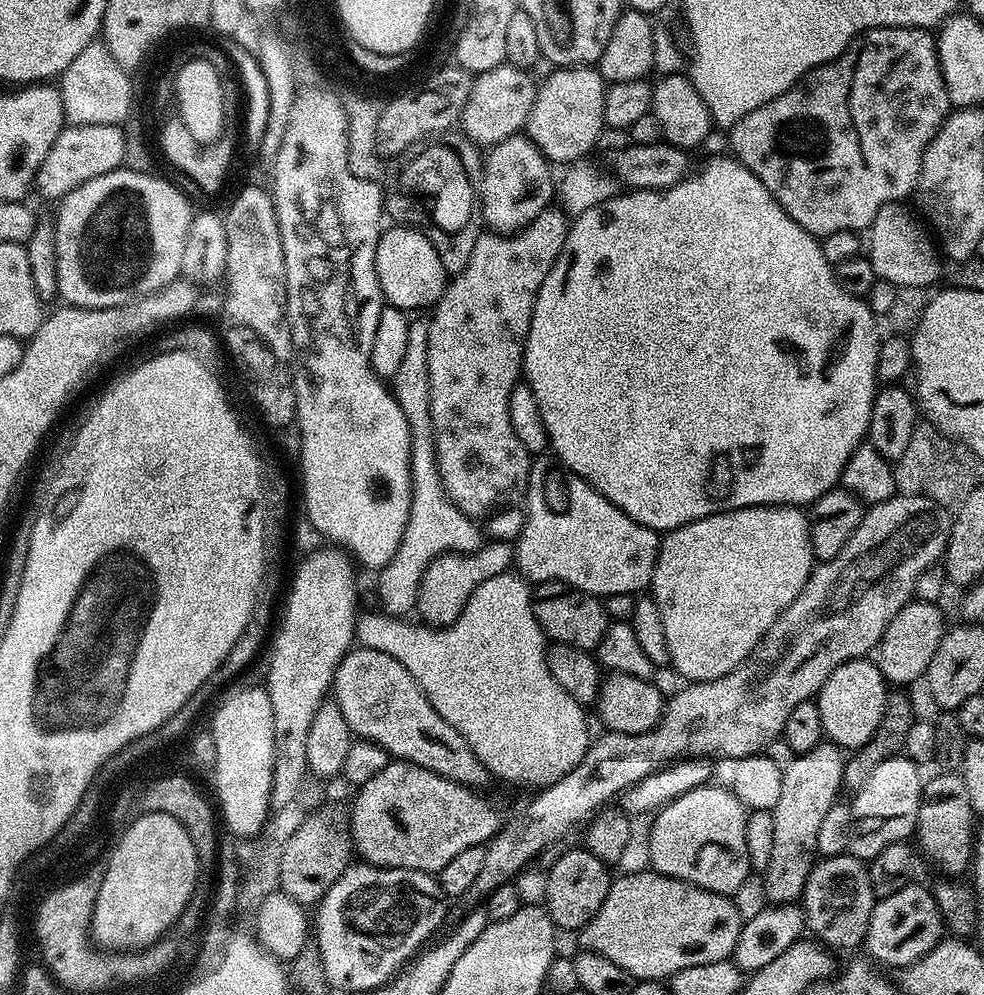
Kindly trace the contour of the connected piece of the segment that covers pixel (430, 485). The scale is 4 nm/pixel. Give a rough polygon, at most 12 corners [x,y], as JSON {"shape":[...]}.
{"shape":[[428,320],[390,378],[410,426],[410,518],[379,571],[381,611],[416,607],[427,566],[482,544],[444,492],[430,418]]}

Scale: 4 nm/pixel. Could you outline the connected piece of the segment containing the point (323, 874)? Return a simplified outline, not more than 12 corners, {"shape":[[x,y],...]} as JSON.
{"shape":[[310,813],[283,837],[279,891],[315,905],[353,863],[349,817]]}

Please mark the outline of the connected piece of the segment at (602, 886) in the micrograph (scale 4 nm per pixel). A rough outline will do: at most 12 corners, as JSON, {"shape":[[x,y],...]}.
{"shape":[[583,846],[564,852],[544,884],[557,929],[586,927],[613,877]]}

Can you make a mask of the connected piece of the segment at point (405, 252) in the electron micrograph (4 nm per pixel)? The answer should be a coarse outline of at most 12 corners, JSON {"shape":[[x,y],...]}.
{"shape":[[385,227],[376,247],[380,295],[431,309],[450,273],[416,228]]}

